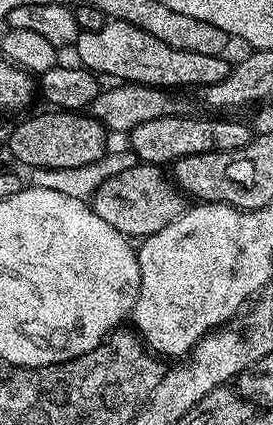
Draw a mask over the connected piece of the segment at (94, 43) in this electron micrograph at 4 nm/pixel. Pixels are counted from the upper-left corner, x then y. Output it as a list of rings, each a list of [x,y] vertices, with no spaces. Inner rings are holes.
[[[120,19],[109,21],[96,31],[80,31],[79,39],[73,45],[73,52],[80,64],[87,70],[95,72],[100,77],[112,75],[112,80],[124,83],[143,83],[147,87],[160,89],[175,89],[171,87],[196,87],[202,89],[209,85],[217,85],[217,81],[225,81],[230,73],[232,64],[226,63],[223,55],[210,55],[209,53],[189,53],[189,49],[173,49],[173,45],[165,45],[165,41],[157,41],[140,27],[129,25]]]

